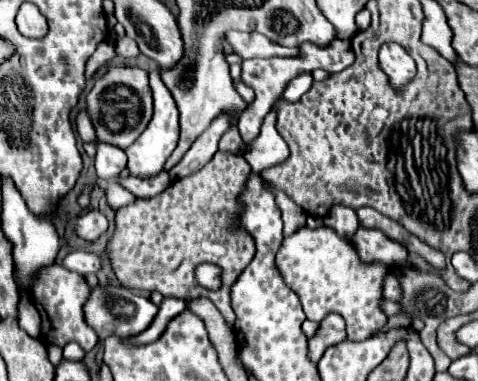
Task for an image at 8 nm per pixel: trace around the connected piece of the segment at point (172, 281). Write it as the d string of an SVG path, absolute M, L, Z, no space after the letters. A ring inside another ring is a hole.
M216 151L210 163L206 163L198 173L176 179L170 187L150 199L138 199L134 205L122 207L116 213L116 233L108 245L108 255L114 267L114 273L122 287L130 289L150 289L160 291L164 297L180 297L192 301L198 297L208 297L220 309L224 319L234 325L234 313L230 307L230 287L246 268L255 255L255 243L246 231L234 229L234 217L240 211L238 195L244 189L244 183L250 173L250 165L242 155ZM200 263L214 263L224 269L222 287L218 291L204 289L196 283L194 267Z

